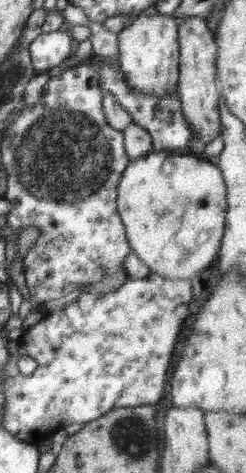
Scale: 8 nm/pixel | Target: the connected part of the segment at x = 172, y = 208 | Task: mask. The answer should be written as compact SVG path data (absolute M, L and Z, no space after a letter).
M150 151L130 162L117 190L117 210L132 252L151 272L188 279L219 255L227 200L220 168L206 157Z

